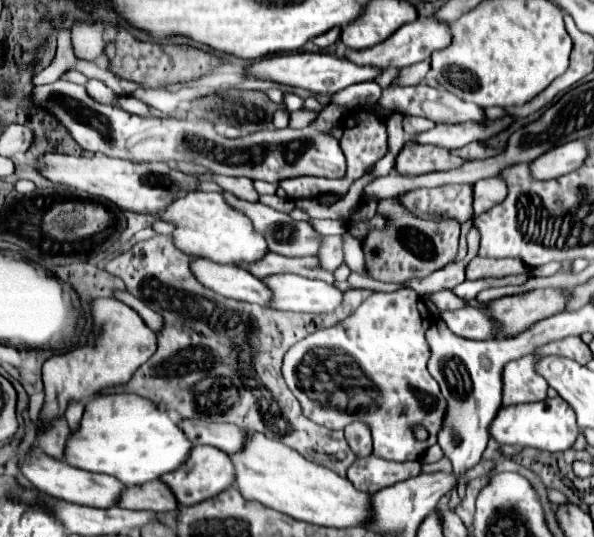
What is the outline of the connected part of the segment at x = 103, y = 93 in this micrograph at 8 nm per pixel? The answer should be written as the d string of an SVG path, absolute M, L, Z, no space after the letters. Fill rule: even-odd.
M90 78L84 88L86 88L88 96L94 98L96 102L100 102L100 104L114 104L114 100L118 98L118 94L114 94L104 82L94 80L94 78Z

